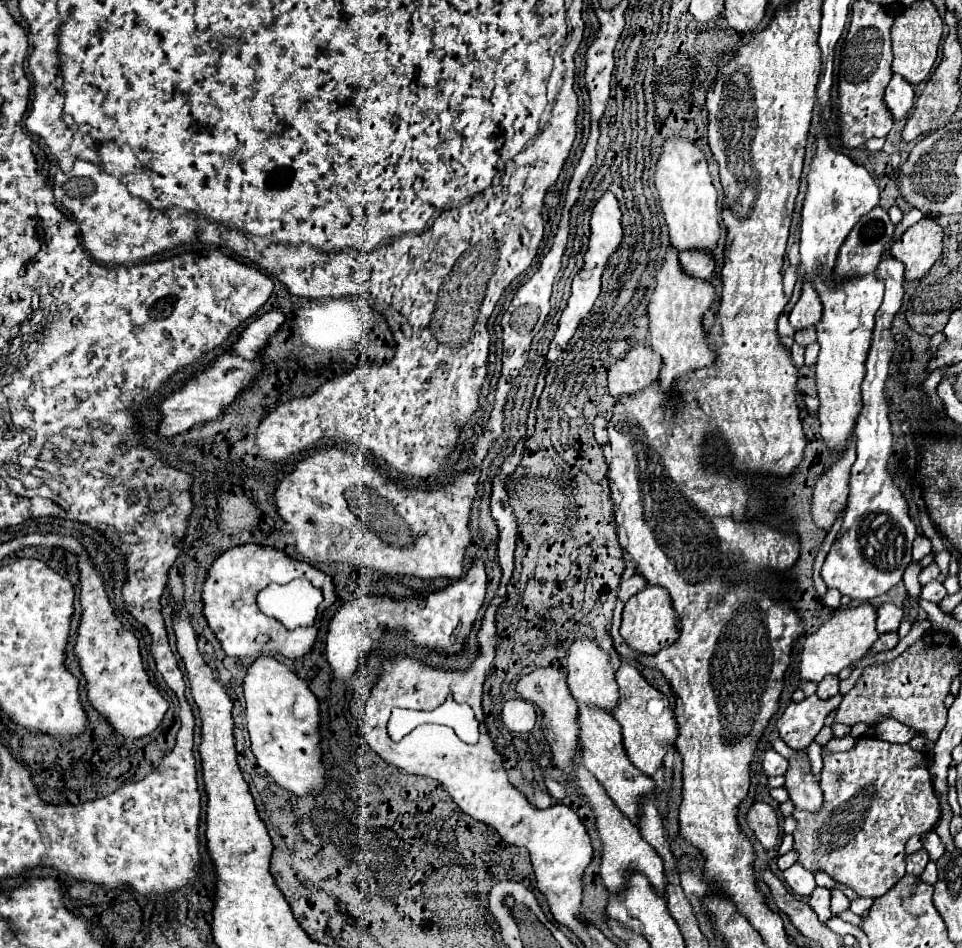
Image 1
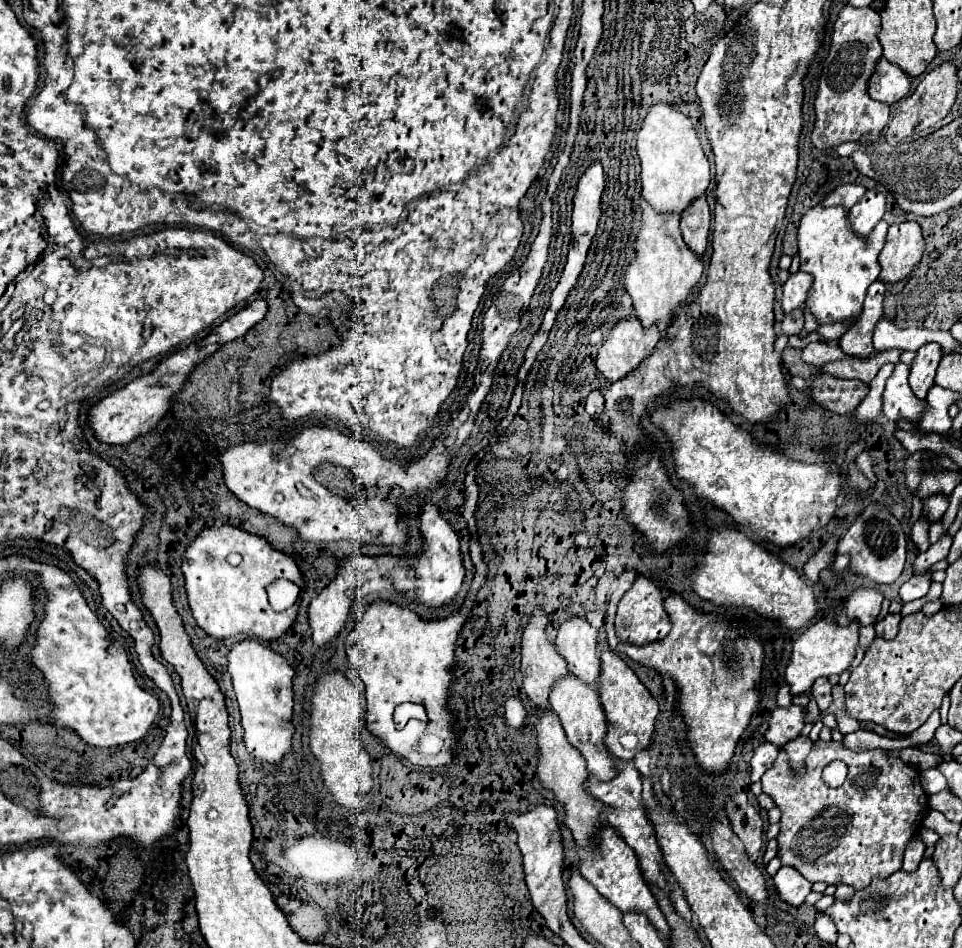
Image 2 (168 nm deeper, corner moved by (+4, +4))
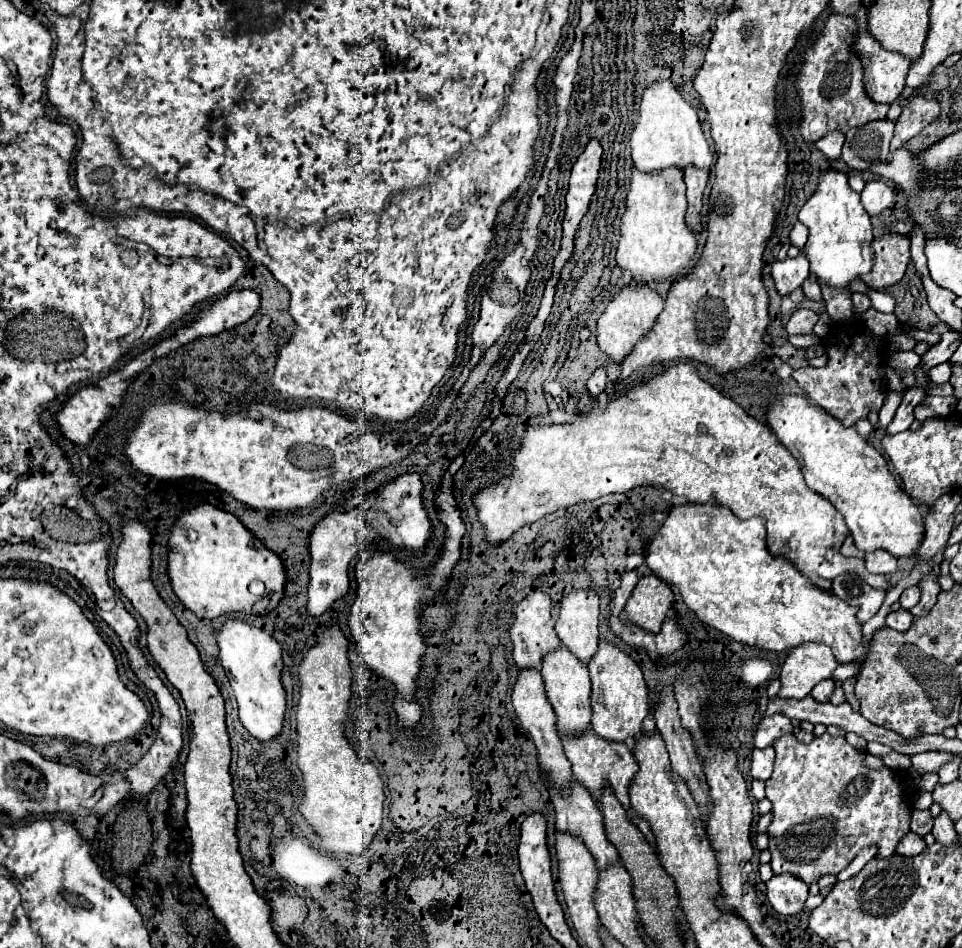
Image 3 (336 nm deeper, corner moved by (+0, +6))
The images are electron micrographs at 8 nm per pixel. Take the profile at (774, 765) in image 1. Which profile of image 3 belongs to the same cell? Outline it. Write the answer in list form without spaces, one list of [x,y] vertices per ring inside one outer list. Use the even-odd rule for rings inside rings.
[[[766,747],[766,749],[754,749],[752,751],[752,769],[750,775],[752,779],[760,779],[766,781],[772,775],[772,767],[774,767],[774,747]]]

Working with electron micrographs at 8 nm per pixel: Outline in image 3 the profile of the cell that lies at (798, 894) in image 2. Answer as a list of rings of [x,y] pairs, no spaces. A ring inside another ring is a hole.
[[[774,875],[766,883],[768,901],[780,915],[796,915],[804,909],[804,901],[808,899],[808,885],[794,875]]]

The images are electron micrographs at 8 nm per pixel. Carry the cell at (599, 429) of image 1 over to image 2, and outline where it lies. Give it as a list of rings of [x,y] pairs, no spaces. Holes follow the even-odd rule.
[[[590,391],[590,395],[586,397],[586,413],[594,419],[600,419],[604,411],[604,397],[600,391]]]

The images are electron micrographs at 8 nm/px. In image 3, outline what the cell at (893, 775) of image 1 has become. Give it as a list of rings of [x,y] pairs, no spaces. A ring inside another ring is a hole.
[[[828,733],[814,737],[808,745],[798,743],[794,735],[784,735],[774,743],[774,749],[776,763],[772,777],[766,781],[766,797],[772,801],[774,813],[768,827],[768,849],[772,853],[770,865],[776,875],[792,873],[810,885],[824,875],[838,875],[864,847],[878,847],[876,857],[884,859],[890,859],[896,853],[900,839],[910,833],[912,819],[912,797],[902,789],[902,773],[896,773],[886,765],[880,767],[880,771],[864,767],[864,751],[848,745],[844,737],[832,737]]]

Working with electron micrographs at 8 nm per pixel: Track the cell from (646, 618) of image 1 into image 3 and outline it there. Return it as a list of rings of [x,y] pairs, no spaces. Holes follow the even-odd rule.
[[[646,575],[638,581],[636,589],[632,591],[626,607],[620,613],[620,619],[626,627],[636,625],[648,633],[656,633],[660,631],[670,605],[670,587],[656,575]]]

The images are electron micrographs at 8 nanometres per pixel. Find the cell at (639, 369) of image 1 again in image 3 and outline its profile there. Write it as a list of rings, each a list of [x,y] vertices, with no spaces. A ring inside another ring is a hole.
[[[644,285],[622,289],[618,295],[614,295],[614,299],[608,303],[604,315],[598,319],[596,339],[598,339],[600,351],[606,353],[612,361],[622,363],[626,359],[626,355],[632,351],[632,345],[636,345],[644,335],[648,335],[648,331],[652,331],[662,309],[664,309],[664,301],[658,297],[658,293],[654,289],[644,287]]]

